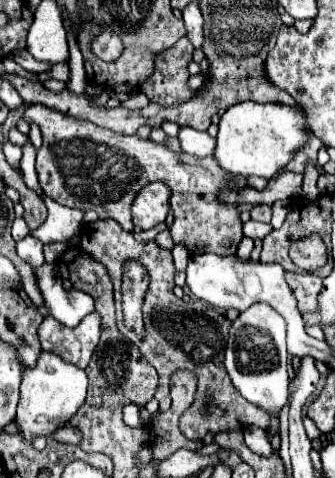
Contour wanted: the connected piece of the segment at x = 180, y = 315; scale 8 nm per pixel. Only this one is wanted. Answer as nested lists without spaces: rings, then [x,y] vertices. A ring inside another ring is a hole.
[[[98,219],[93,223],[84,225],[80,245],[88,255],[92,255],[96,261],[100,261],[108,269],[108,275],[114,283],[116,319],[124,319],[124,313],[122,313],[122,275],[124,275],[126,263],[138,261],[148,271],[150,285],[148,285],[148,291],[144,295],[144,305],[142,305],[146,335],[138,337],[136,333],[132,333],[130,341],[134,341],[138,345],[140,353],[158,371],[158,387],[156,387],[154,397],[160,403],[160,411],[168,411],[168,407],[170,407],[170,377],[172,377],[172,373],[176,373],[178,369],[186,369],[186,371],[192,371],[196,375],[198,387],[196,387],[196,397],[194,397],[192,409],[186,409],[182,413],[182,421],[180,421],[180,431],[188,439],[204,441],[204,437],[208,433],[214,433],[214,435],[224,433],[224,431],[230,433],[236,429],[244,429],[248,425],[258,425],[262,429],[268,429],[268,423],[270,423],[268,413],[262,411],[260,407],[254,407],[252,403],[248,403],[232,387],[232,381],[228,379],[228,373],[224,369],[224,363],[222,363],[224,361],[224,343],[228,339],[230,321],[224,315],[220,315],[218,309],[214,309],[206,303],[202,303],[202,307],[188,303],[188,307],[186,307],[186,303],[172,293],[176,269],[174,269],[172,253],[168,249],[162,249],[154,241],[146,241],[146,243],[136,241],[132,233],[124,231],[113,219]],[[204,395],[212,397],[212,403],[216,403],[216,407],[212,407],[212,415],[206,419],[202,415]]]

